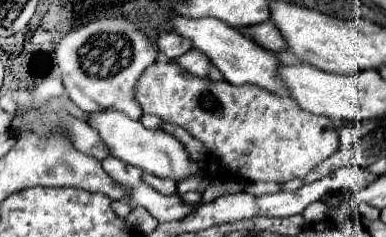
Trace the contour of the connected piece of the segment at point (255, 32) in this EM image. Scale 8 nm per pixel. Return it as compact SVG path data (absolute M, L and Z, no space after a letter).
M271 21L241 27L239 31L245 33L247 37L251 37L259 47L263 47L267 51L283 51L285 49L283 39L279 39L279 31L275 31L275 25Z

